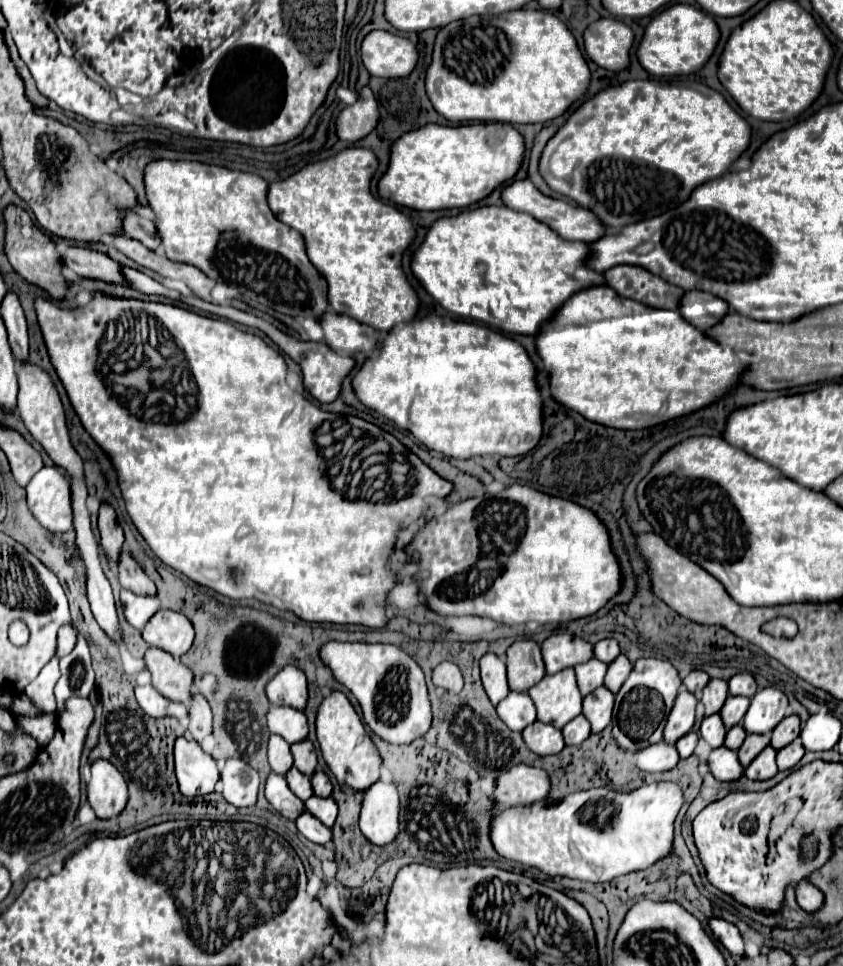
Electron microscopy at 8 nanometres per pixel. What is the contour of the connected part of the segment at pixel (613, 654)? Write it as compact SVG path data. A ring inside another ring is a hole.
M602 639L594 645L594 657L604 663L612 663L618 657L618 653L620 653L620 649L614 639Z

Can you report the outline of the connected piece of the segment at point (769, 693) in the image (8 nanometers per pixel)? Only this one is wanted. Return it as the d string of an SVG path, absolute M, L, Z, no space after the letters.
M760 689L744 715L744 729L746 733L760 733L770 735L770 729L778 725L786 717L788 699L778 689Z

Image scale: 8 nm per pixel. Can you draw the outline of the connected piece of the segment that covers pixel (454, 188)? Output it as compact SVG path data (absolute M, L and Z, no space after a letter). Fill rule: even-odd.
M428 123L400 135L392 143L388 169L378 181L378 195L418 211L464 209L486 197L496 185L512 179L522 153L524 139L508 123L472 123L458 127Z

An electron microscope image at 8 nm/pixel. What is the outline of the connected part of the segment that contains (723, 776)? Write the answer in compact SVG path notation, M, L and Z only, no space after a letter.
M718 747L718 749L710 751L708 767L710 767L710 773L718 781L734 781L744 773L744 767L738 765L736 753L726 747Z

